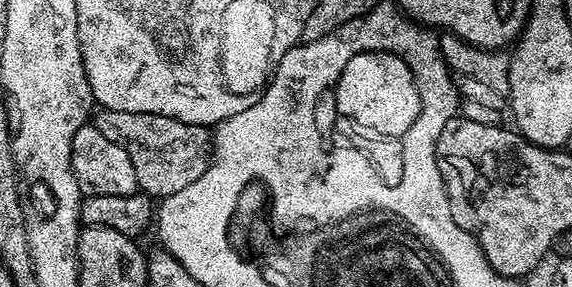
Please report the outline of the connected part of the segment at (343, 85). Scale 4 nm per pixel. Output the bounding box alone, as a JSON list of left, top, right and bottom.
[333,51,421,139]

